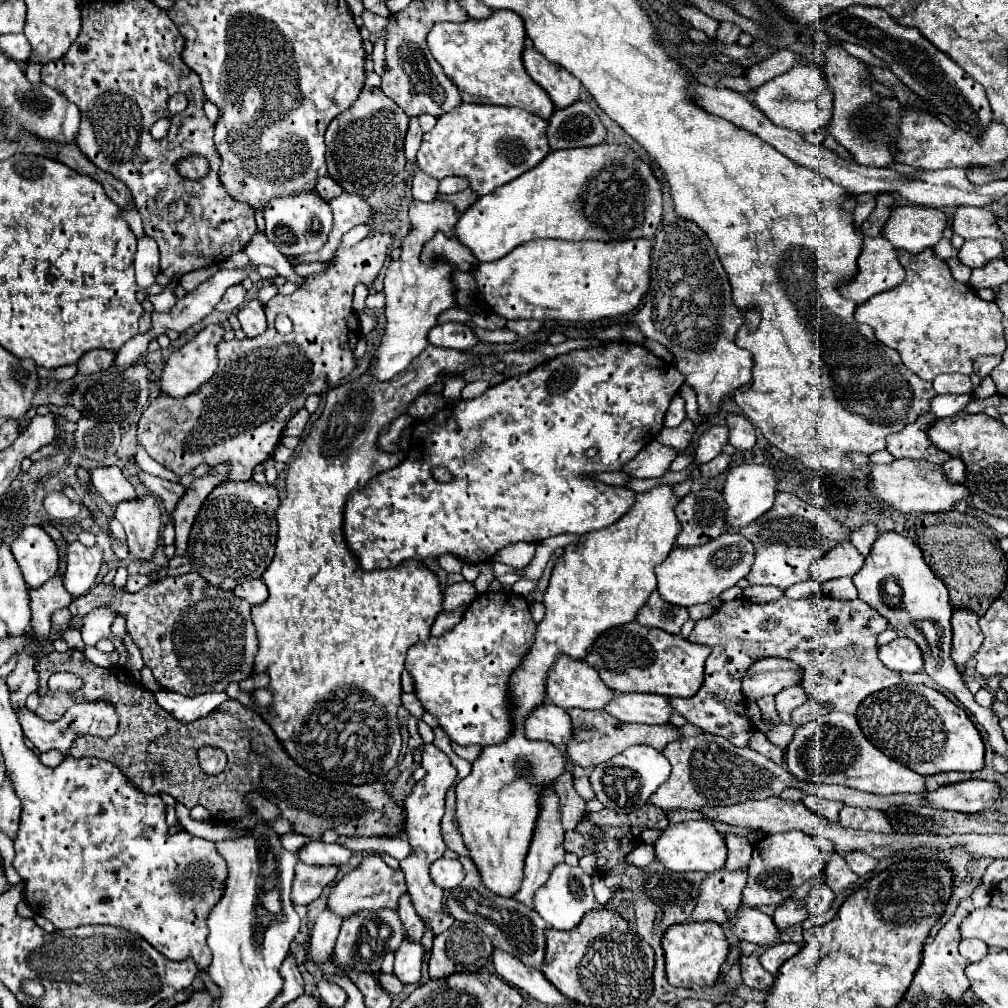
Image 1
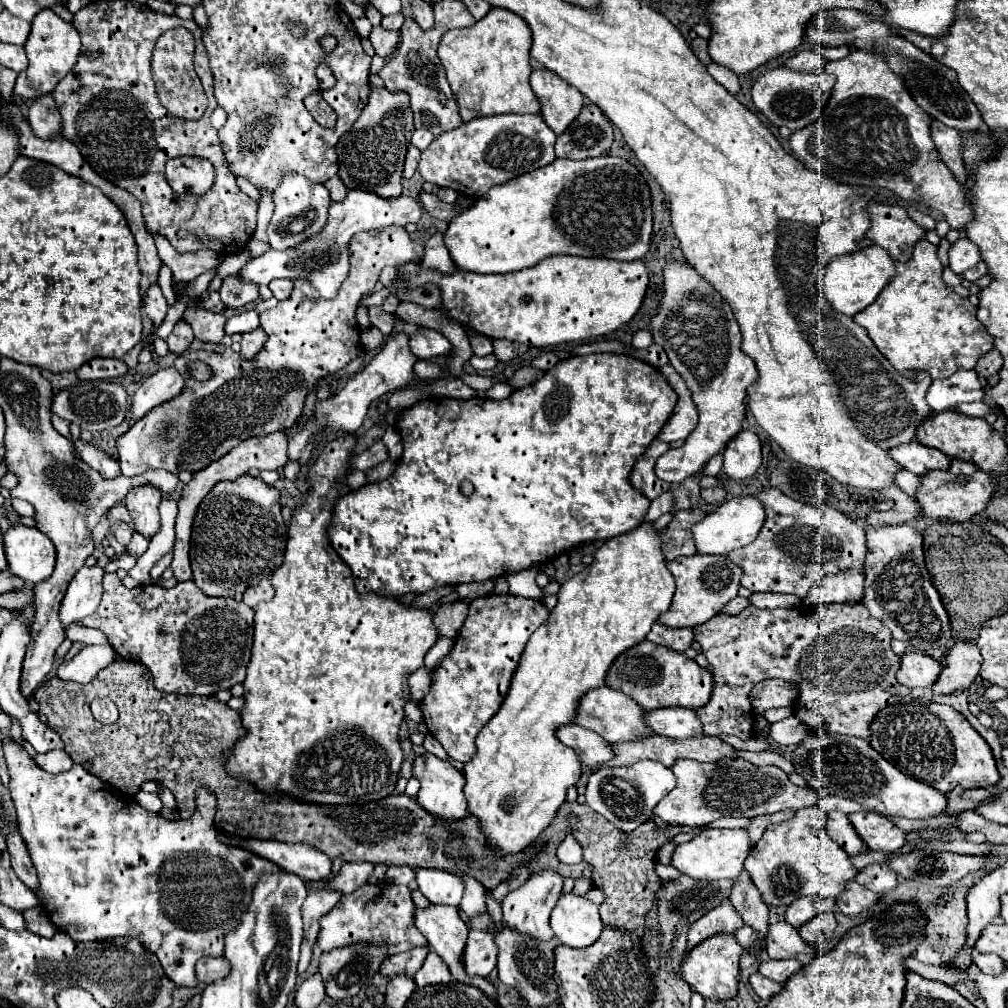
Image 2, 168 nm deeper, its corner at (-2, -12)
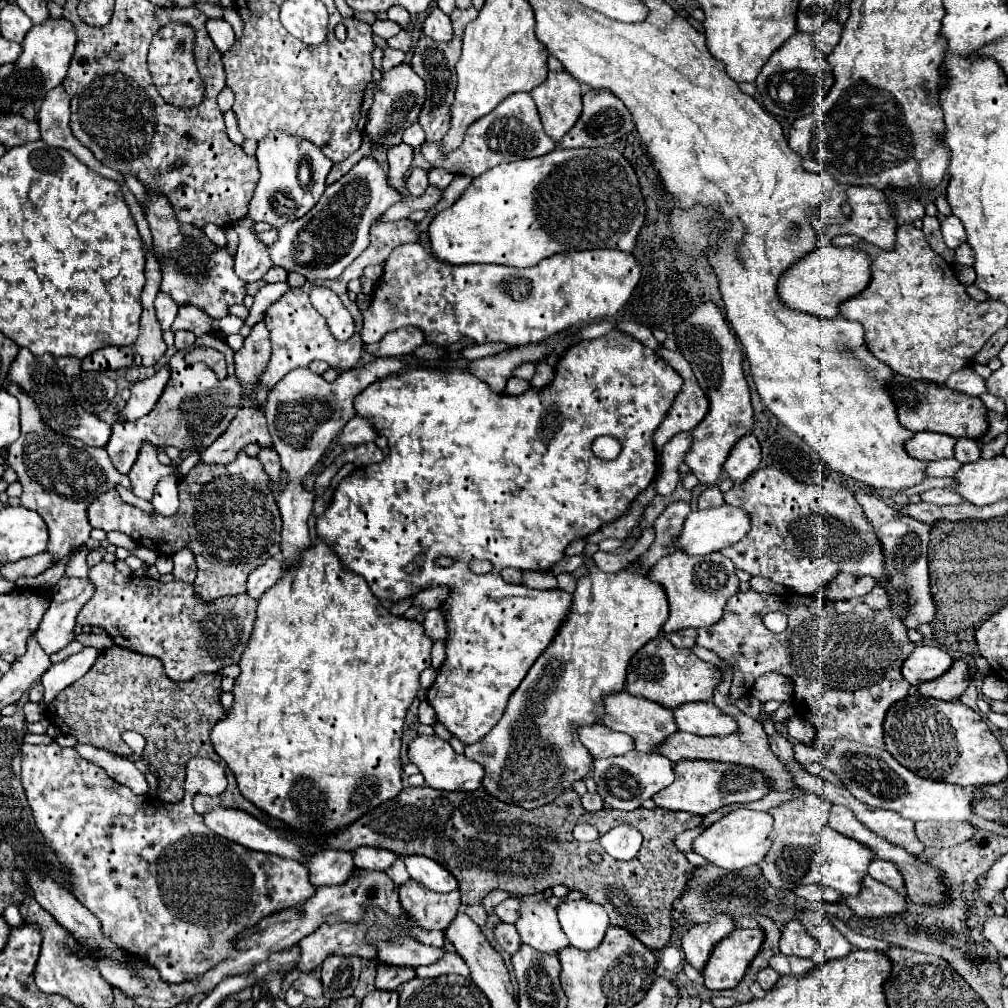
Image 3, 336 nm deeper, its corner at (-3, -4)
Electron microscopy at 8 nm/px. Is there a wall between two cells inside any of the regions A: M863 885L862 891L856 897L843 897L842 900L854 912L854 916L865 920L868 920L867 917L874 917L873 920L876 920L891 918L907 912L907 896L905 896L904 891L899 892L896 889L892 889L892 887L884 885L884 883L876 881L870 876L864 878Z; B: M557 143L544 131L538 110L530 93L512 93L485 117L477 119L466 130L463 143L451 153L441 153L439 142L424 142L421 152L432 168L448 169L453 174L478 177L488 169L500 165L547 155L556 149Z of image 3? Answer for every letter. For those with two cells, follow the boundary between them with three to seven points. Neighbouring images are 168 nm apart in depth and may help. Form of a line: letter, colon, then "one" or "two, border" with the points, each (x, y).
A: one
B: one

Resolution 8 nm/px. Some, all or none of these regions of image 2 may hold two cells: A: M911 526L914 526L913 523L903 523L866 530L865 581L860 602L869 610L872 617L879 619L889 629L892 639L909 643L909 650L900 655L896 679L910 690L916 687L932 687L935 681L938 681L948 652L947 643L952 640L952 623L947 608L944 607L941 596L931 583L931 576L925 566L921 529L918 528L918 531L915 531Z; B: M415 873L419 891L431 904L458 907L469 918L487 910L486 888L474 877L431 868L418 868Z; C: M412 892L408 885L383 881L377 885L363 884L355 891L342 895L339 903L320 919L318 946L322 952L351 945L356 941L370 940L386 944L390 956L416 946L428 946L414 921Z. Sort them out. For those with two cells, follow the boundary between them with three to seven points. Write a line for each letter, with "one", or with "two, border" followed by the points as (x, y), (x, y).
A: two, border (909, 649), (923, 652), (942, 665)
B: two, border (462, 876), (463, 894), (458, 906)
C: one

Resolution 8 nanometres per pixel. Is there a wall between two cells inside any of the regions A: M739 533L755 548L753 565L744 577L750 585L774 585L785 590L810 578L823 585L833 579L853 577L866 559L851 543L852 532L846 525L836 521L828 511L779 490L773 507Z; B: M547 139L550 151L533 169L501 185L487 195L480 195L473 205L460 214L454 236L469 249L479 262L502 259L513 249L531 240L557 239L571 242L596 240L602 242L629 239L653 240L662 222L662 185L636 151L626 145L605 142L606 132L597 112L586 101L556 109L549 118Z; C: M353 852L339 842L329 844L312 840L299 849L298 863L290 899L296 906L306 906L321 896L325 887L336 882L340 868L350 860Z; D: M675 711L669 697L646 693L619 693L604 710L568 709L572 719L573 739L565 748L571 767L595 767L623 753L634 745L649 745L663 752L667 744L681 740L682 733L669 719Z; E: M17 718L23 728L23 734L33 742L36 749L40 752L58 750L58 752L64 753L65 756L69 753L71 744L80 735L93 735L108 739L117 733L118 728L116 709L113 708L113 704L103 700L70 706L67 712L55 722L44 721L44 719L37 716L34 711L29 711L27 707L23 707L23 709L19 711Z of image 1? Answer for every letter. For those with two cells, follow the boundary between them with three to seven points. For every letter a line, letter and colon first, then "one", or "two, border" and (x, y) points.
A: two, border (849, 540), (839, 542), (825, 552), (812, 565), (809, 570), (810, 577)
B: two, border (604, 142), (590, 146), (552, 150)
C: two, border (298, 861), (301, 860), (307, 864), (317, 865), (337, 864), (340, 867)
D: two, border (604, 709), (624, 722), (644, 724), (669, 723)
E: one

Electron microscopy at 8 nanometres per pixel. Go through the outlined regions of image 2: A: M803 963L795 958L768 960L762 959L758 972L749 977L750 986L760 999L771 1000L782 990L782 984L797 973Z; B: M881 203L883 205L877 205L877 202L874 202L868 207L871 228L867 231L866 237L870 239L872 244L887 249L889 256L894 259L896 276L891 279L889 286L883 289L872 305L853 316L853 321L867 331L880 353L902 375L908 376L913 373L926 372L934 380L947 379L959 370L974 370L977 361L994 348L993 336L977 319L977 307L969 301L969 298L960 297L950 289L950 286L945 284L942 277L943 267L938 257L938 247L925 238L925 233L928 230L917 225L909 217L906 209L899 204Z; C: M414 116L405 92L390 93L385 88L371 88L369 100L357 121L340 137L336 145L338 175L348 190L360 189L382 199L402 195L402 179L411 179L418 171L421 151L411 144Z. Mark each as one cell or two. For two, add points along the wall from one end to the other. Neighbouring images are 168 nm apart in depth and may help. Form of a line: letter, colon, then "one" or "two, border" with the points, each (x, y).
A: two, border (757, 972), (770, 978), (782, 983)
B: two, border (925, 239), (921, 239), (912, 248), (912, 254), (908, 260), (905, 262), (894, 262)
C: two, border (410, 143), (406, 148), (403, 161), (403, 177)

